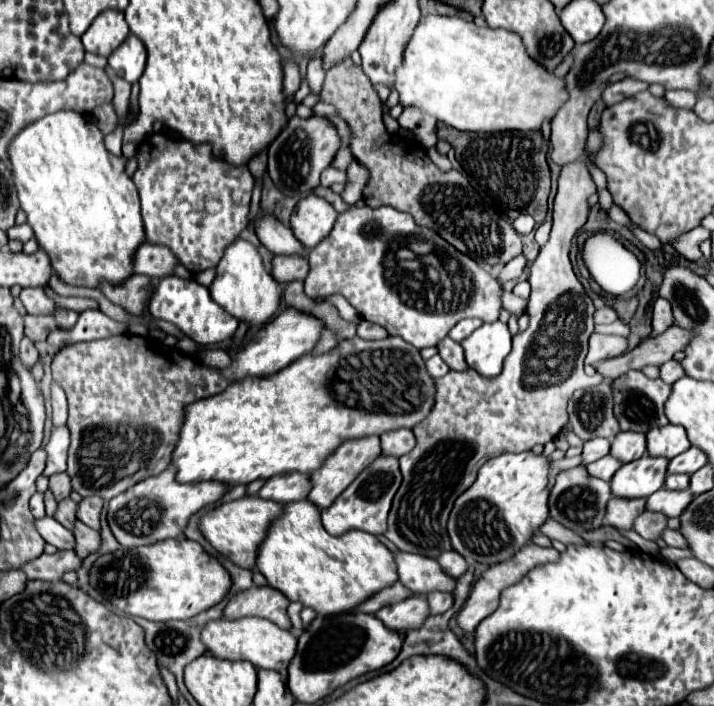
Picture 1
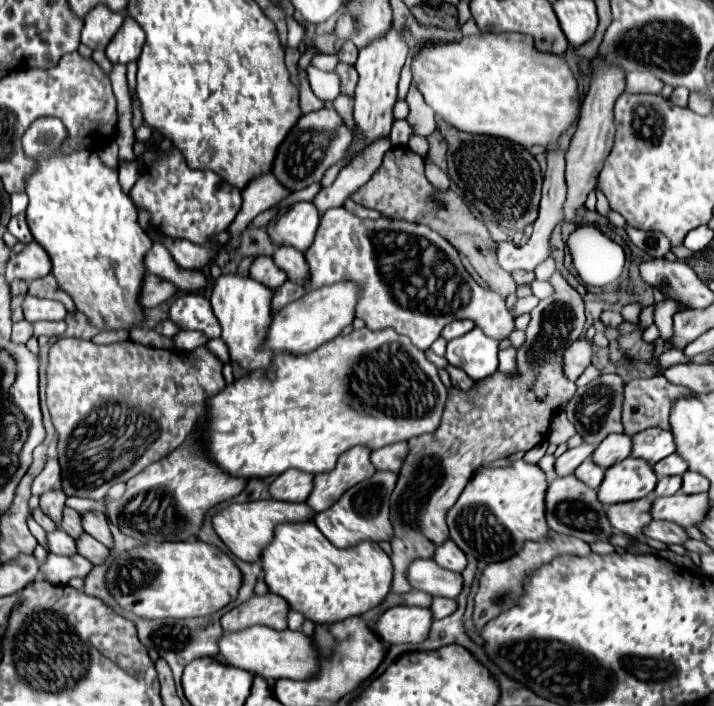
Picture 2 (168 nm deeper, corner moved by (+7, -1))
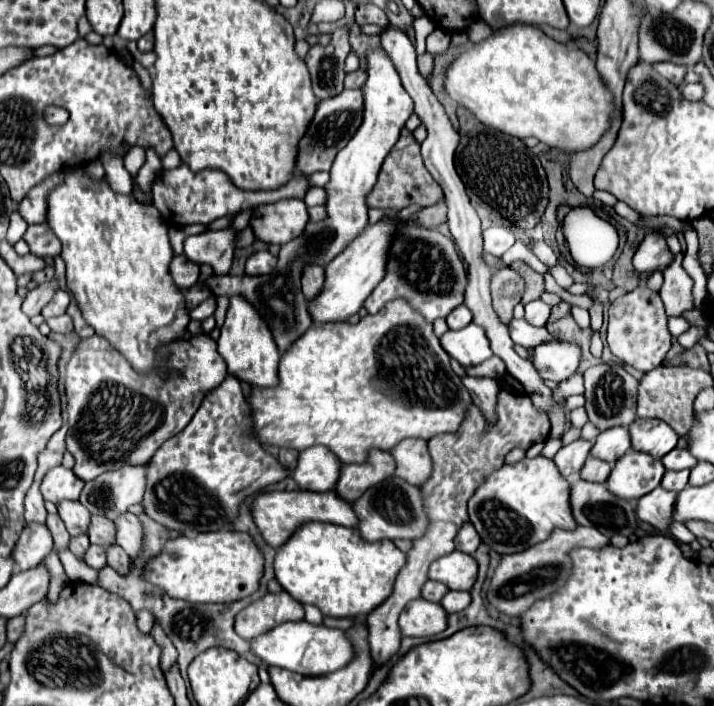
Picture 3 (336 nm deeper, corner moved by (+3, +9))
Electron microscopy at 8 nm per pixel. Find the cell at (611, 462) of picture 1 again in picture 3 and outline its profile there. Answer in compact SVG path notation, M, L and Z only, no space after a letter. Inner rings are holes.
M590 456L584 464L584 468L580 470L580 478L588 480L588 482L606 482L610 470L612 470L612 466L608 462Z

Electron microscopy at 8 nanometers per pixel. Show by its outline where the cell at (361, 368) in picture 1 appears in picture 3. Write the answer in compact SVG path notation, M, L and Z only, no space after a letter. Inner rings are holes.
M400 298L400 300L388 302L388 306L384 306L384 310L380 310L374 316L366 314L356 324L340 322L340 326L312 326L304 336L300 336L292 344L292 348L286 354L282 354L280 384L276 388L252 388L250 406L252 406L254 432L260 440L260 444L278 446L278 448L294 448L294 450L306 450L310 446L320 444L320 446L328 446L344 464L350 464L350 462L360 464L360 462L368 460L370 450L390 452L392 446L396 446L396 442L402 442L404 438L422 438L428 442L434 436L452 434L452 432L460 430L460 422L466 418L468 406L472 406L472 396L468 394L468 388L462 384L460 376L456 376L454 370L450 368L450 356L440 346L440 340L436 338L436 334L432 330L432 324L424 322L424 318L420 318L420 314L416 314L416 310L412 310L412 306L408 306L408 302L404 302L404 298Z

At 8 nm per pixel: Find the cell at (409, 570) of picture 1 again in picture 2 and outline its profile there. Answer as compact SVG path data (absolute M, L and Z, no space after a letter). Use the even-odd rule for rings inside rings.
M418 558L408 566L406 578L414 590L422 590L430 596L456 598L462 590L462 576L440 568L434 560Z

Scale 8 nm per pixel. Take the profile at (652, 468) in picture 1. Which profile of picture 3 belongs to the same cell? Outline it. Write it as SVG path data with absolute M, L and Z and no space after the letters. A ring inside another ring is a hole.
M628 450L612 468L606 486L612 494L624 500L638 500L642 494L660 486L664 464L644 452Z

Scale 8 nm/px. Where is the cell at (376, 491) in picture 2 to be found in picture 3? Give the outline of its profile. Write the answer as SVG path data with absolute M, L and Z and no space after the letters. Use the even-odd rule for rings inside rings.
M388 478L382 484L366 490L356 502L354 510L360 518L358 530L364 540L376 542L376 540L416 540L424 536L424 530L428 530L428 514L424 510L424 494L420 494L418 486L410 486L402 478Z

